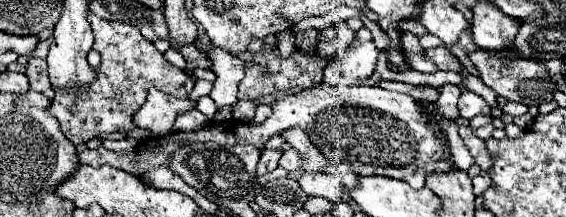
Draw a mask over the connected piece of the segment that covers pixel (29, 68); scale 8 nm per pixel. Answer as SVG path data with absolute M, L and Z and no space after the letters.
M31 58L26 65L25 74L29 78L30 89L34 91L50 91L50 81L48 81L48 66L45 59Z

